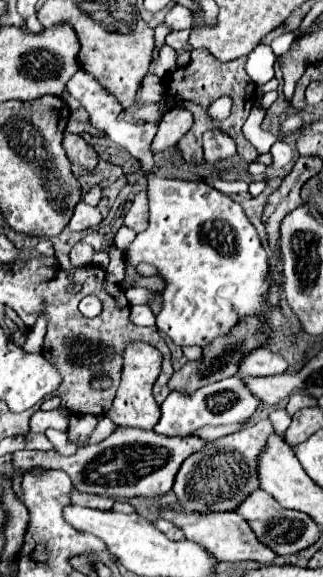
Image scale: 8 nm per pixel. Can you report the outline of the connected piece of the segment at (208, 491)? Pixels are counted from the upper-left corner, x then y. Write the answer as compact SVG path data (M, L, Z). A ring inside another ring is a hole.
M260 420L248 428L242 428L240 432L208 442L206 448L200 448L192 456L188 456L176 474L176 484L172 486L182 510L186 512L232 510L234 512L238 504L242 504L242 500L250 496L250 492L260 488L258 456L262 454L262 448L266 448L270 434L276 434L272 422Z

